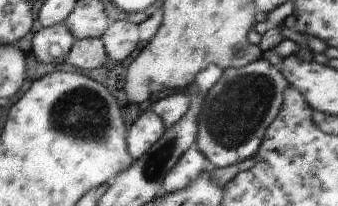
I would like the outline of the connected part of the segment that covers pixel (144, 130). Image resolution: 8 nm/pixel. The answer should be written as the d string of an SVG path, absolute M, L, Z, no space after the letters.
M146 110L146 112L136 120L136 124L134 124L134 128L132 128L130 144L128 144L128 146L130 146L130 154L132 154L136 160L144 158L144 154L148 154L150 148L156 146L156 144L162 140L162 136L166 134L166 130L168 130L166 120L164 120L160 114L152 112L152 110Z

